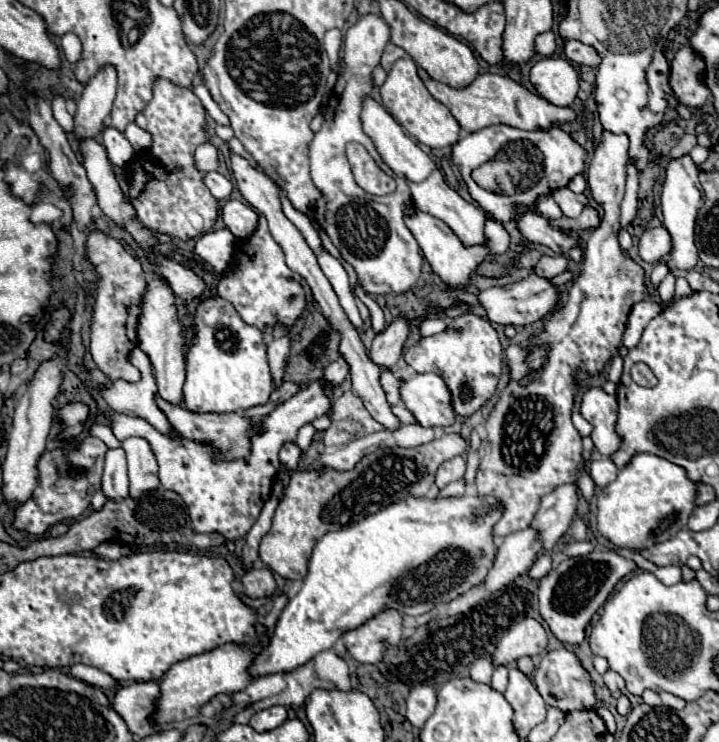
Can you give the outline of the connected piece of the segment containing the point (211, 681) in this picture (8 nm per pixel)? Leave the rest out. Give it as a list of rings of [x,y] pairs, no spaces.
[[[262,623],[254,625],[256,635],[262,639],[254,639],[252,643],[246,645],[234,645],[234,643],[226,643],[220,645],[212,651],[200,653],[196,657],[190,657],[186,661],[180,661],[176,665],[170,667],[170,671],[164,675],[162,683],[160,683],[160,703],[158,703],[158,711],[154,715],[156,725],[170,725],[176,721],[182,721],[186,717],[194,719],[200,713],[200,707],[206,705],[206,701],[212,701],[216,695],[226,693],[226,695],[234,695],[238,691],[244,691],[256,677],[248,673],[248,667],[252,665],[254,657],[268,645],[270,637],[266,635],[268,629]]]

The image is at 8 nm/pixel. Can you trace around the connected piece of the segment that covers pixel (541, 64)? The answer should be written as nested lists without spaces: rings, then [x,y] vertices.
[[[538,59],[530,69],[530,83],[540,97],[558,107],[570,105],[578,93],[578,73],[566,59]]]

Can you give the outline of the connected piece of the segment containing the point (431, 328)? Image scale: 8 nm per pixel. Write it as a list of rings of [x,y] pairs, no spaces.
[[[428,319],[422,323],[420,327],[420,333],[422,337],[428,337],[428,335],[434,335],[434,333],[442,333],[448,329],[448,323],[444,319]]]

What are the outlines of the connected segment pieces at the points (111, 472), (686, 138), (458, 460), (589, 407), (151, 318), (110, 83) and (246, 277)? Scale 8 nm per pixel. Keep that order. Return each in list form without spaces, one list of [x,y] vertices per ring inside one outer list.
[[[110,449],[106,453],[106,465],[102,475],[102,493],[106,499],[120,503],[128,497],[128,473],[126,473],[126,453],[124,449]]]
[[[682,135],[682,139],[678,141],[678,145],[668,153],[668,159],[678,159],[682,157],[684,153],[691,151],[696,145],[696,137],[694,135]]]
[[[454,457],[450,461],[444,461],[440,467],[438,467],[438,473],[436,473],[436,485],[438,489],[446,487],[448,483],[452,481],[458,481],[464,477],[464,471],[466,471],[466,461],[464,457]]]
[[[594,387],[584,393],[582,399],[582,415],[594,425],[592,441],[594,447],[610,457],[616,453],[622,445],[622,437],[616,433],[616,421],[618,421],[618,403],[616,397],[604,393],[600,387]]]
[[[156,277],[150,285],[148,291],[142,299],[142,317],[138,323],[138,345],[140,349],[150,357],[152,367],[154,367],[154,377],[158,383],[158,395],[172,403],[172,405],[182,405],[182,385],[184,385],[184,337],[182,329],[176,317],[176,307],[174,307],[174,293],[168,287],[166,281]]]
[[[104,65],[86,85],[76,109],[76,139],[96,137],[104,129],[104,119],[112,111],[116,97],[116,69]]]
[[[259,215],[258,229],[250,239],[238,241],[236,249],[236,275],[218,281],[218,295],[234,305],[242,321],[260,329],[266,337],[272,335],[276,325],[290,329],[300,317],[306,305],[306,293],[302,287],[302,277],[288,269],[284,261],[282,247],[270,235],[267,220]]]

